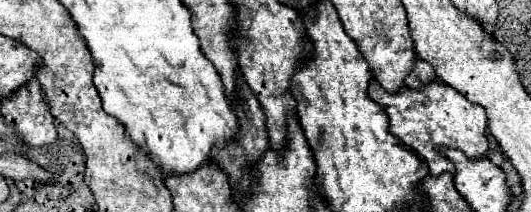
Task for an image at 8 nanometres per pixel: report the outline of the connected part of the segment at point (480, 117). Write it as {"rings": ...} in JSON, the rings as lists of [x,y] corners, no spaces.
{"rings":[[[371,82],[369,96],[387,112],[389,132],[397,136],[409,150],[421,156],[429,164],[429,172],[433,176],[441,176],[443,172],[453,174],[453,164],[445,156],[441,156],[437,148],[459,148],[469,160],[481,160],[489,152],[485,110],[469,102],[461,92],[453,90],[447,84],[431,82],[421,90],[401,88],[401,92],[389,94],[381,90],[377,82]]]}

